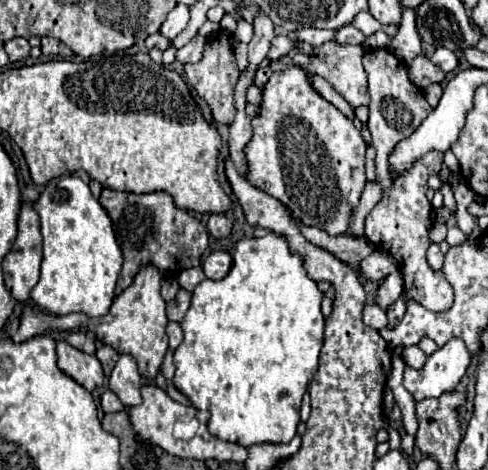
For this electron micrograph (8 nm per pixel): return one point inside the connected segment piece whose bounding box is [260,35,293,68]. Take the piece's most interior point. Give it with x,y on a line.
280,46

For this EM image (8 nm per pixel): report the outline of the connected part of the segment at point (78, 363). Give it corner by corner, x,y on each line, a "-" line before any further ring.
58,342
58,366
62,372
72,376
78,384
82,384
86,390
94,390
102,386
104,372
102,364
94,354
86,354
68,342

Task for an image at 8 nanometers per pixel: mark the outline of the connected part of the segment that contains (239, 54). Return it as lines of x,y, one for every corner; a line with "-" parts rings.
240,42
236,48
234,48
234,56
236,56
236,64
240,70
244,70
248,66
248,44

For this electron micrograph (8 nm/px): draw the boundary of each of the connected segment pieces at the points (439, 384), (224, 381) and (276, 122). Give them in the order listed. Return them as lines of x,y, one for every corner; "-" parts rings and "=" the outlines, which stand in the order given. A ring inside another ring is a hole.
454,338
446,346
428,356
424,368
414,370
405,365
404,388
416,402
426,398
438,398
444,392
452,392
470,366
470,352
462,340
=
274,232
264,236
264,238
240,238
234,244
234,250
232,250
232,268
230,268
230,272
222,280
216,280
216,282
202,280
194,288
192,304
190,304
188,312
184,314
184,320
180,322
180,326
184,330
184,340
174,350
174,366
176,366
174,386
180,392
184,392
200,412
208,412
208,430
210,430
210,434
218,436
220,440
240,444
240,446
252,446
252,444
264,444
264,442
286,444
296,436
296,426
300,422
302,396
306,392
308,382
312,380
312,376
318,370
318,356
320,356
320,348
322,348
322,342
324,342
324,316
322,316
322,310
320,310
322,298
324,298
324,292
306,274
302,256
290,252
286,236
274,234
=
290,64
282,72
274,72
262,90
262,104
258,116
252,120
254,136
246,146
248,176
246,180
278,198
298,220
308,226
318,226
332,236
344,234
350,216
358,206
362,188
366,184
364,152
366,142
360,130
334,104
326,102
310,84
310,74
304,68

